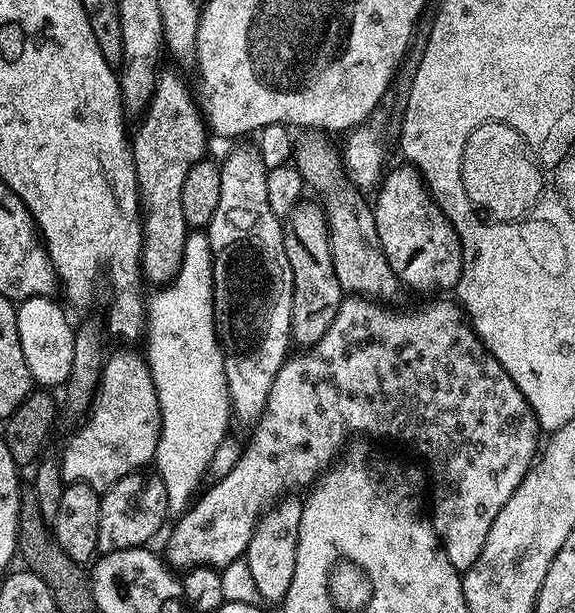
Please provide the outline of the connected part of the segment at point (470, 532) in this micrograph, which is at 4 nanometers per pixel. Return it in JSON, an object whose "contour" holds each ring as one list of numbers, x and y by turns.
{"contour":[[347,296,343,303,339,305,337,316,333,316,333,324,329,324,329,332,321,336,315,345,304,349,303,354,292,353,284,362,281,372,277,372,277,380,273,380,273,388,269,388,269,400,263,409,263,415,254,423,255,431,251,434,251,439,243,446,243,455,233,464,233,472,229,476,212,481,211,487,207,491,204,489,198,495,197,500,192,501,191,505,178,515,175,527,171,530,171,535,167,538,167,554,165,558,172,567,194,568,197,566,209,566,212,568,224,568,231,566,235,561,242,559,247,553,247,545,251,539,251,532,255,528,264,513,265,507,284,492,289,492,293,486,310,487,328,469,332,461,331,456,339,446,339,441,343,438,346,430,368,430,371,434,376,434,379,438,396,438,397,441,407,441,415,450,420,450,427,457,427,462,431,465,429,470,429,482,435,485,435,491,429,494,429,517,432,526,435,527,435,534,439,537,441,549,449,556,453,568,460,572,466,572,474,564,477,556,481,556,481,548,485,548,485,539,489,537,489,528,493,528,493,520,497,520,497,512,505,508,505,500,517,492,521,480,531,471,533,463,537,458,537,451,541,446,541,431,539,421,535,418,533,408,527,402,525,396,517,388,501,368,501,364,494,358,487,347,483,345,479,335,475,333,475,327,469,321,467,314,458,301,451,300,446,302,446,297,439,296,436,302,427,302,424,306,415,306,412,310,394,310,391,306,379,300,372,300,367,296]]}

